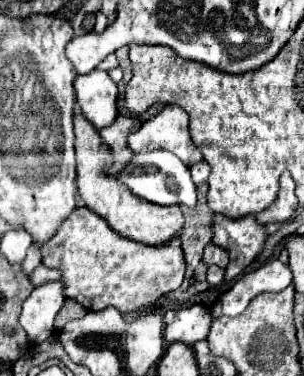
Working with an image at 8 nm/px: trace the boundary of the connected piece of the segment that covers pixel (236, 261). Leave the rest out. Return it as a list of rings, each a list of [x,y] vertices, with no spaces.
[[[222,214],[214,216],[214,240],[212,242],[230,254],[230,264],[226,266],[226,274],[224,274],[226,282],[234,280],[256,258],[256,254],[264,246],[264,240],[266,240],[266,228],[260,226],[254,216],[244,216],[244,218],[236,218],[236,220],[226,218]]]

